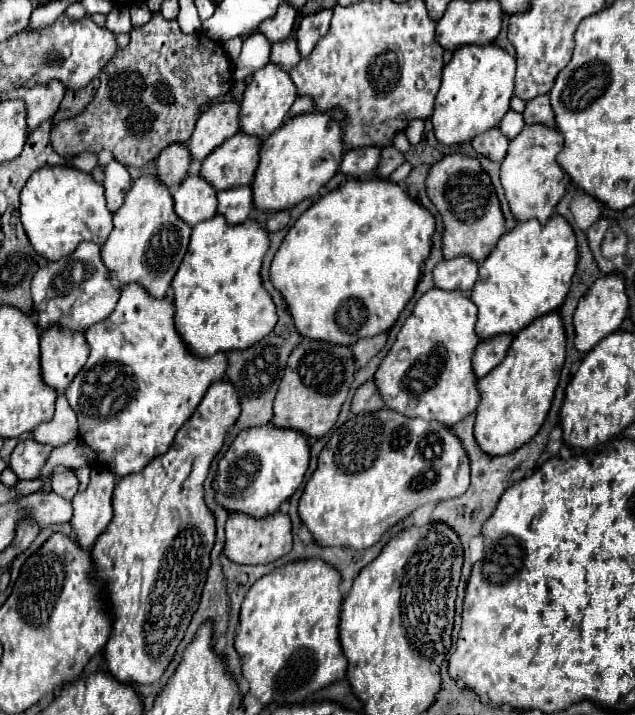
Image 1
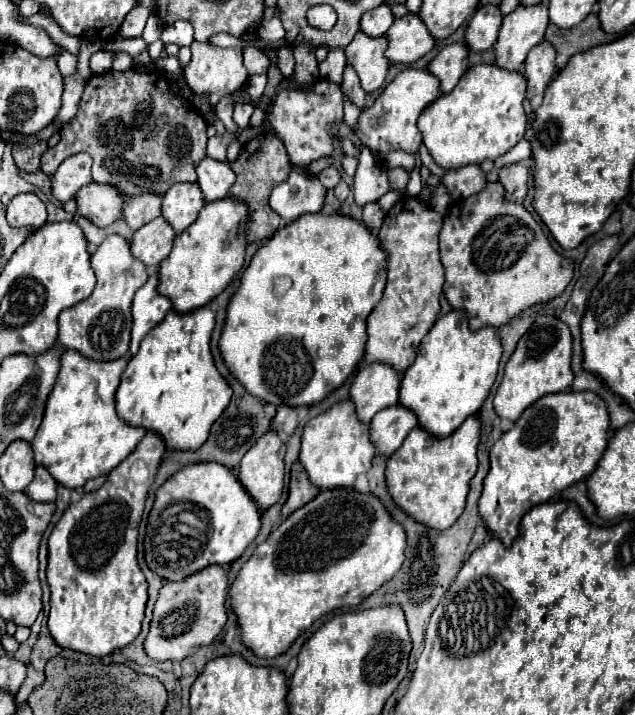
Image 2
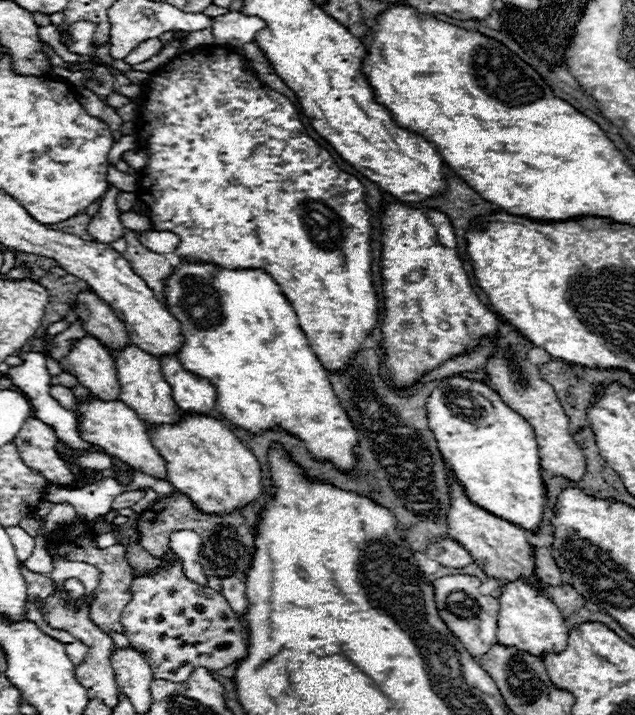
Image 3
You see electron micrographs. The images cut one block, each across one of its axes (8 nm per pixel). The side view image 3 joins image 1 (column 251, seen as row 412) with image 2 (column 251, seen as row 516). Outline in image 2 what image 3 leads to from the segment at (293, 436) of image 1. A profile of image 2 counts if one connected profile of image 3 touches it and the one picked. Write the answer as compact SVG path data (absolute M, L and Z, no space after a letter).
M216 462L192 464L156 490L144 534L144 558L156 576L178 582L210 564L232 564L254 542L258 530L260 512L232 470Z

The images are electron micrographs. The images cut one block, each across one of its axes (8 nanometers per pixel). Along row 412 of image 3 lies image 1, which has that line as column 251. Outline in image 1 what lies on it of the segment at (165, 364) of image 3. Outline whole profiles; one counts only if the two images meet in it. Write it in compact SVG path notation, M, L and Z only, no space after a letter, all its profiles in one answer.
M240 186L236 190L218 192L218 214L224 216L226 224L242 224L252 212L252 188Z

